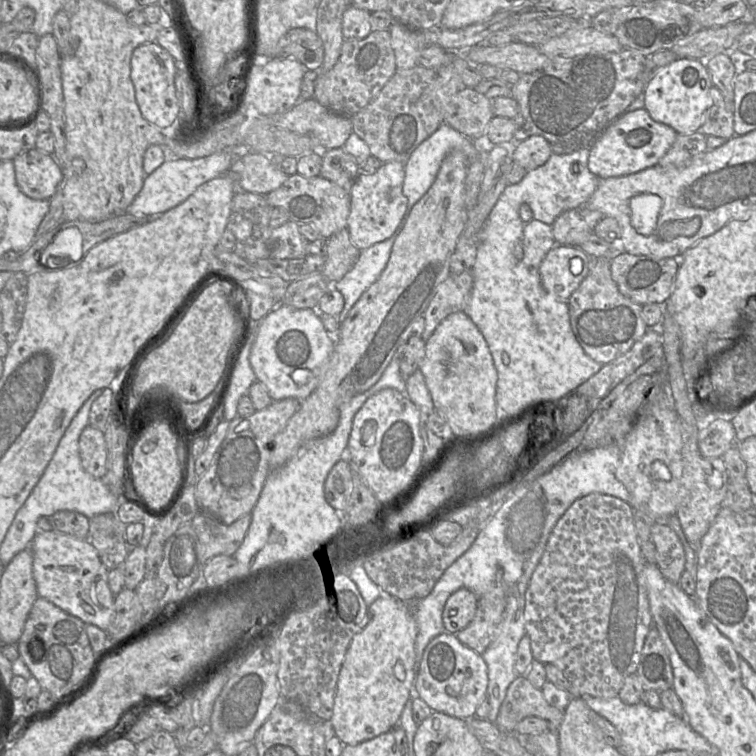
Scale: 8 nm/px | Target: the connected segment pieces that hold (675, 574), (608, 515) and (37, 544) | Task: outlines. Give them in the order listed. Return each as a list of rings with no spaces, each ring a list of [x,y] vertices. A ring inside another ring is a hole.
[[[656,521],[651,528],[651,539],[657,551],[657,566],[669,581],[679,584],[685,570],[686,557],[677,534],[663,521]]]
[[[592,493],[576,500],[553,528],[525,595],[525,629],[535,661],[554,664],[571,683],[573,697],[617,697],[625,679],[636,673],[641,651],[653,627],[640,541],[632,506],[614,496]]]
[[[45,525],[29,548],[33,555],[33,577],[38,596],[65,612],[107,631],[114,618],[114,597],[108,584],[108,569],[89,539],[79,539]]]

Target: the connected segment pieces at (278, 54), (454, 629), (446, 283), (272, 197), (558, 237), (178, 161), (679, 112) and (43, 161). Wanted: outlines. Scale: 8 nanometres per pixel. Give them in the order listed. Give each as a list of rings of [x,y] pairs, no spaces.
[[[291,28],[280,38],[277,46],[274,48],[274,57],[270,57],[269,59],[271,58],[293,58],[301,62],[307,70],[319,71],[324,61],[323,43],[321,38],[314,31],[305,28]]]
[[[466,588],[457,590],[448,598],[443,611],[446,632],[456,635],[471,623],[477,612],[478,599]]]
[[[471,269],[458,275],[448,275],[437,287],[434,297],[423,314],[425,328],[421,339],[426,342],[447,316],[464,310],[469,301],[472,286]]]
[[[297,172],[276,190],[264,195],[268,205],[286,211],[289,221],[312,225],[321,238],[328,239],[333,234],[347,228],[350,213],[350,194],[342,187],[321,177],[306,178]]]
[[[584,205],[563,212],[552,224],[554,240],[557,244],[578,247],[603,217],[601,212]]]
[[[224,151],[197,159],[169,156],[161,166],[145,176],[141,190],[126,209],[126,213],[135,216],[164,213],[185,201],[203,183],[228,175],[232,163],[232,156]]]
[[[678,58],[659,69],[647,82],[643,94],[644,109],[656,122],[673,128],[678,135],[693,134],[701,128],[706,111],[712,105],[709,95],[713,87],[705,61]]]
[[[32,148],[13,159],[16,183],[20,190],[35,200],[50,200],[62,181],[62,170],[55,156]]]

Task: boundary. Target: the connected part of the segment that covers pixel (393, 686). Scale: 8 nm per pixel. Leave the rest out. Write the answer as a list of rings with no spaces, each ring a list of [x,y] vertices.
[[[381,594],[381,596],[371,604],[368,610],[368,623],[365,628],[354,635],[344,657],[340,673],[338,676],[336,694],[334,699],[333,716],[330,720],[330,735],[335,735],[343,745],[357,745],[361,742],[373,739],[381,734],[390,731],[395,726],[399,725],[399,720],[407,700],[415,691],[415,679],[417,675],[417,661],[415,653],[415,641],[417,637],[418,627],[411,609],[411,606],[398,600],[392,596]]]

